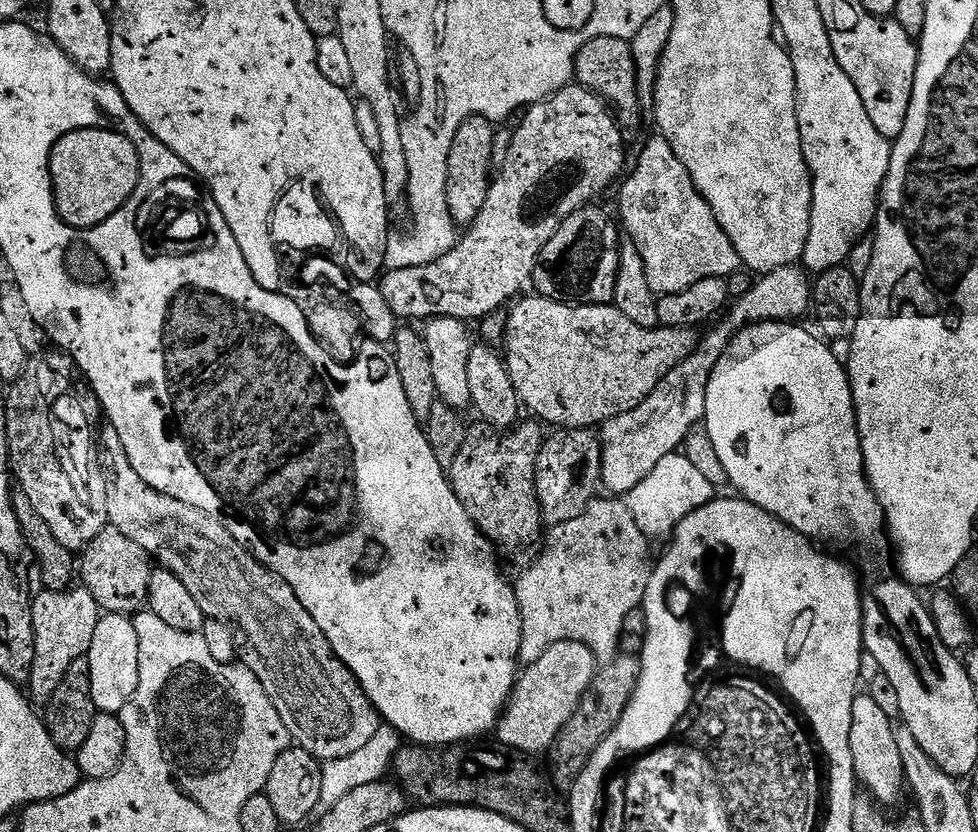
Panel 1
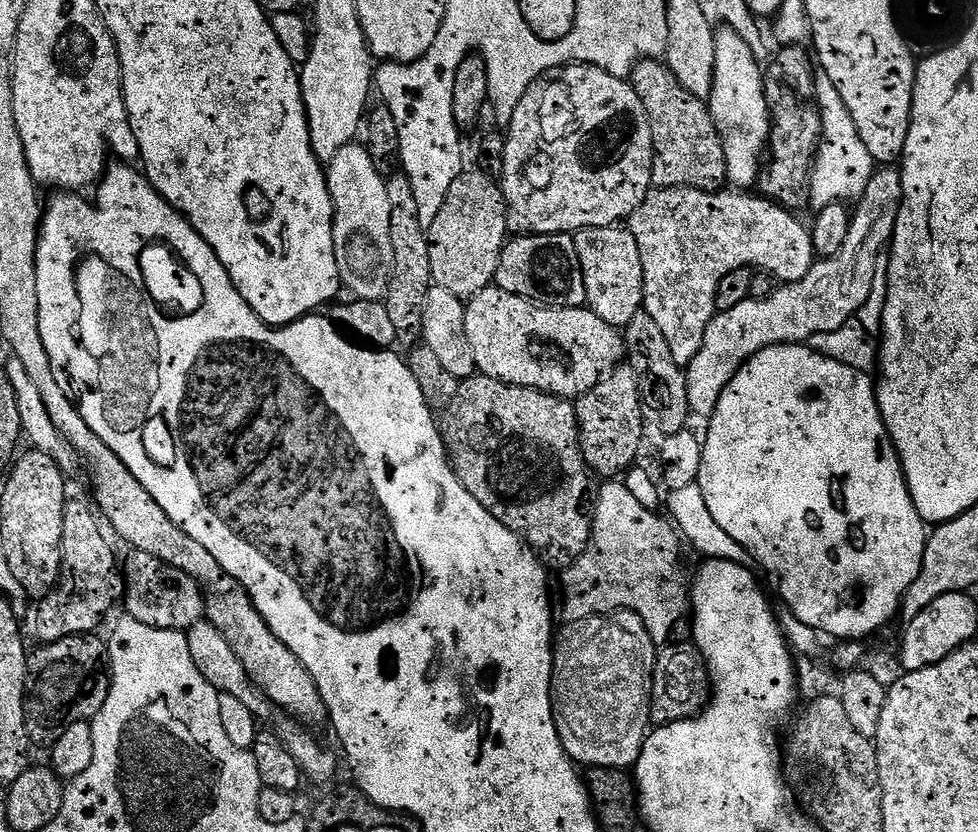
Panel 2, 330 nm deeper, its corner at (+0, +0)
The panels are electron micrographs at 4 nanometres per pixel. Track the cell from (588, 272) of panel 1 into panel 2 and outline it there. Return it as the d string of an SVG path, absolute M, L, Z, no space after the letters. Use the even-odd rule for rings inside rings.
M520 234L509 239L500 255L494 284L510 294L531 300L533 304L543 304L545 308L582 308L586 304L586 286L576 242L568 234Z

